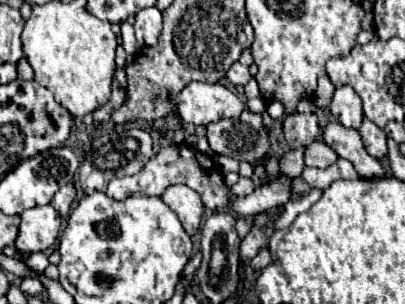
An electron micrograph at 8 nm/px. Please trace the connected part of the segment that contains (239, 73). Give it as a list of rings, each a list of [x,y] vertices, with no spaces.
[[[235,62],[229,70],[227,70],[227,78],[229,78],[229,82],[231,84],[247,84],[249,80],[251,80],[251,74],[249,74],[249,68],[247,66],[243,66],[243,64],[239,64],[239,62]]]

